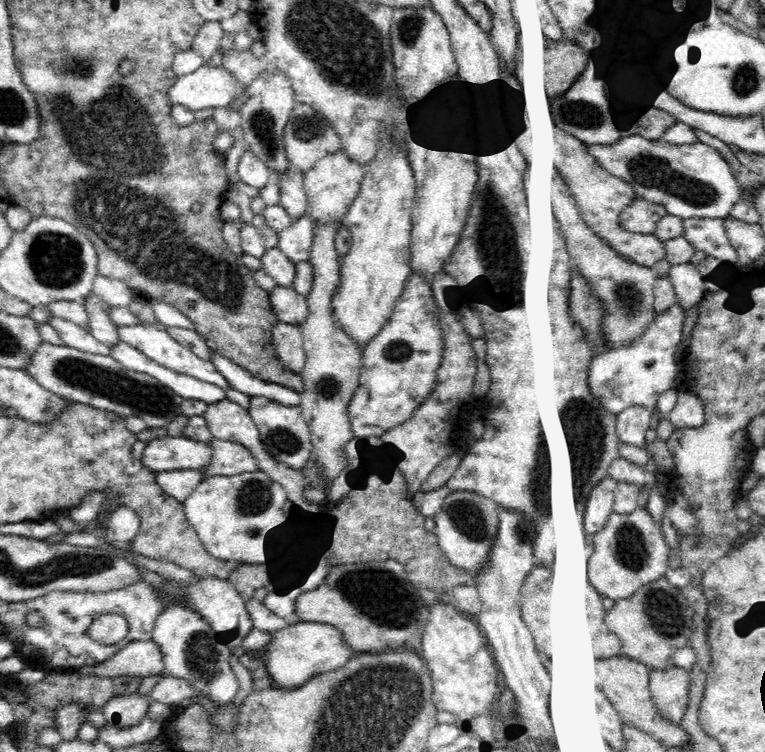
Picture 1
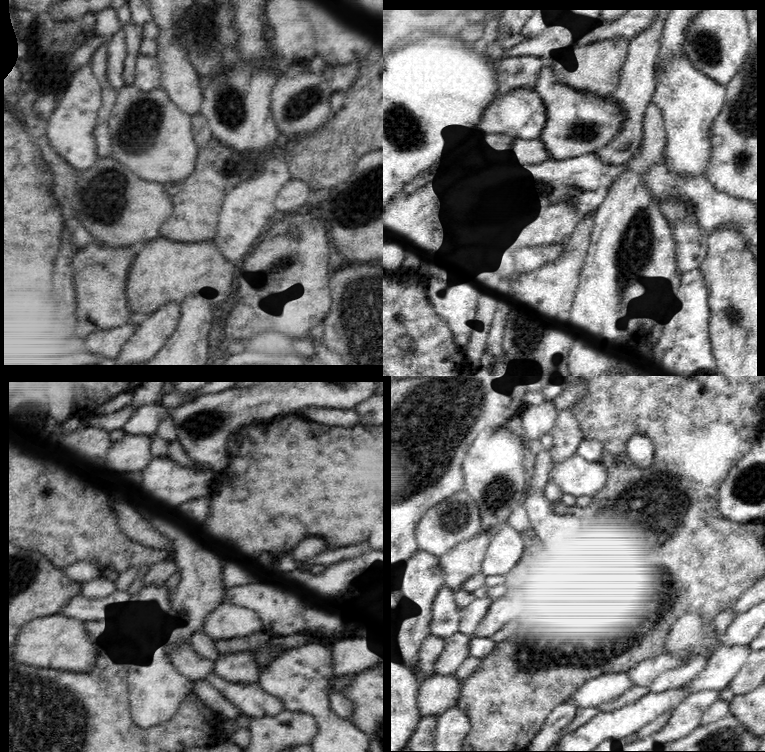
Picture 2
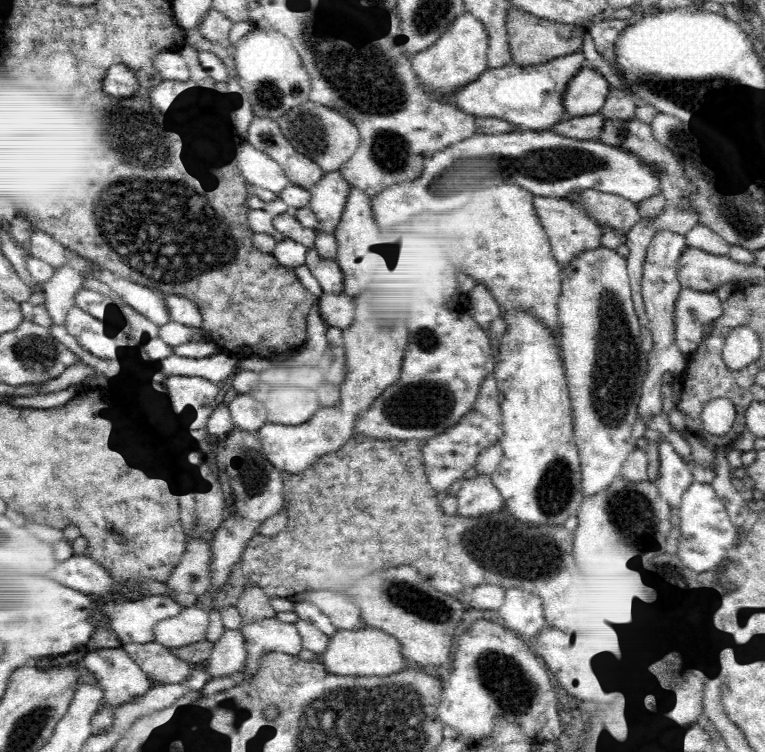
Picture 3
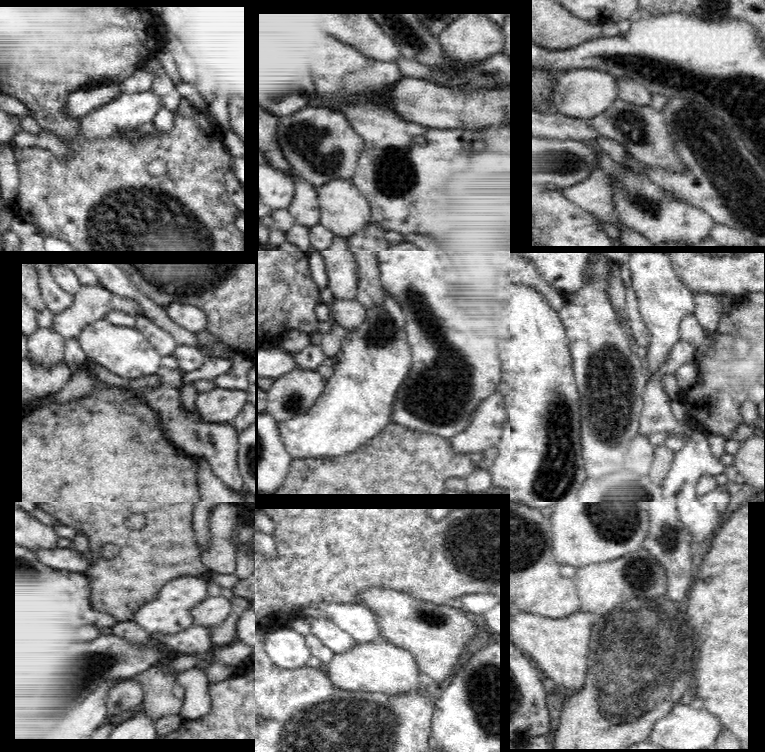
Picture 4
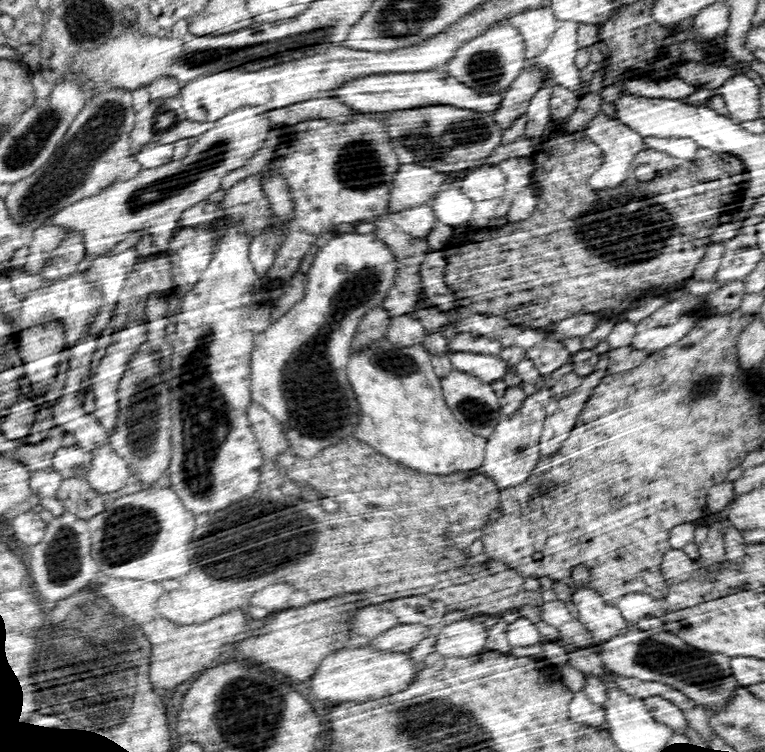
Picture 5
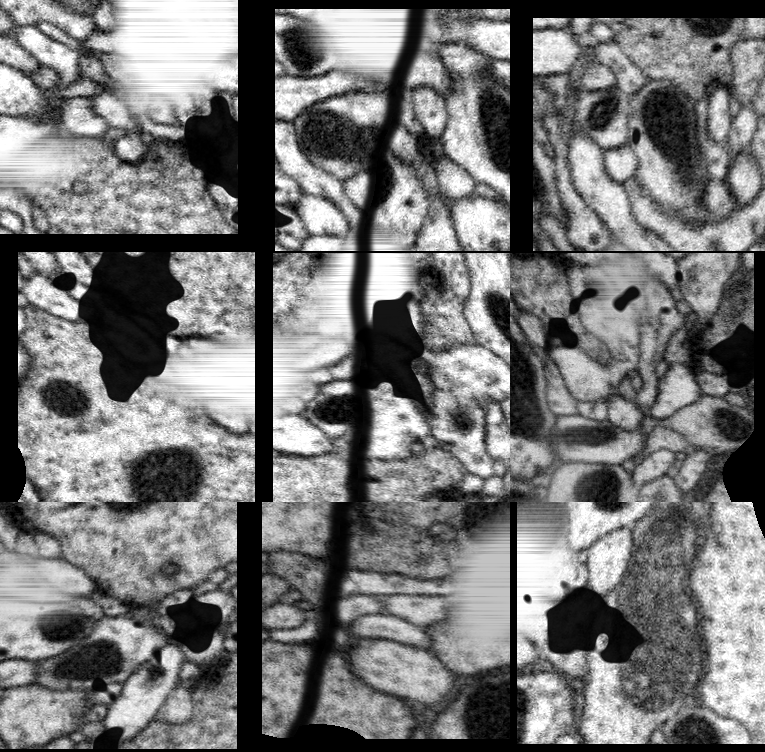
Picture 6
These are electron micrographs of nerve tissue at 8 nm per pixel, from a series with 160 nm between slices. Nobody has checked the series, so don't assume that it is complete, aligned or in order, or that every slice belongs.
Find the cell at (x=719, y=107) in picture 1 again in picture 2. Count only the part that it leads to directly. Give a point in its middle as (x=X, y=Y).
(x=421, y=102)

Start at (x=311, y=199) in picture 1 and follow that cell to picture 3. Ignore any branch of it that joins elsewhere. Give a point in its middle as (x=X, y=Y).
(x=361, y=243)

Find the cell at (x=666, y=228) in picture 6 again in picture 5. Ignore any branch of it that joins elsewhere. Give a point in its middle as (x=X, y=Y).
(x=154, y=200)

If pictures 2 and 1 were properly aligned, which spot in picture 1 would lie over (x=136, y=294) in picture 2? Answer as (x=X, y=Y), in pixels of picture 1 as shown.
(x=634, y=703)

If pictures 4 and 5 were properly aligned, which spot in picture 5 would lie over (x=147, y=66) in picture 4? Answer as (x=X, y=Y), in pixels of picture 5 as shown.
(x=597, y=64)

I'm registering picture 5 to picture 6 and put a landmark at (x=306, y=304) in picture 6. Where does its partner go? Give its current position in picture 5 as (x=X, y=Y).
(x=488, y=275)

